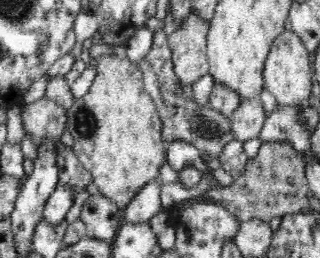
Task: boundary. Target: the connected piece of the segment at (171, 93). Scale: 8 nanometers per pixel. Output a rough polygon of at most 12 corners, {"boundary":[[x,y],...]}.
{"boundary":[[168,36],[139,62],[162,141],[187,141],[211,169],[234,141],[230,116],[192,99]]}

